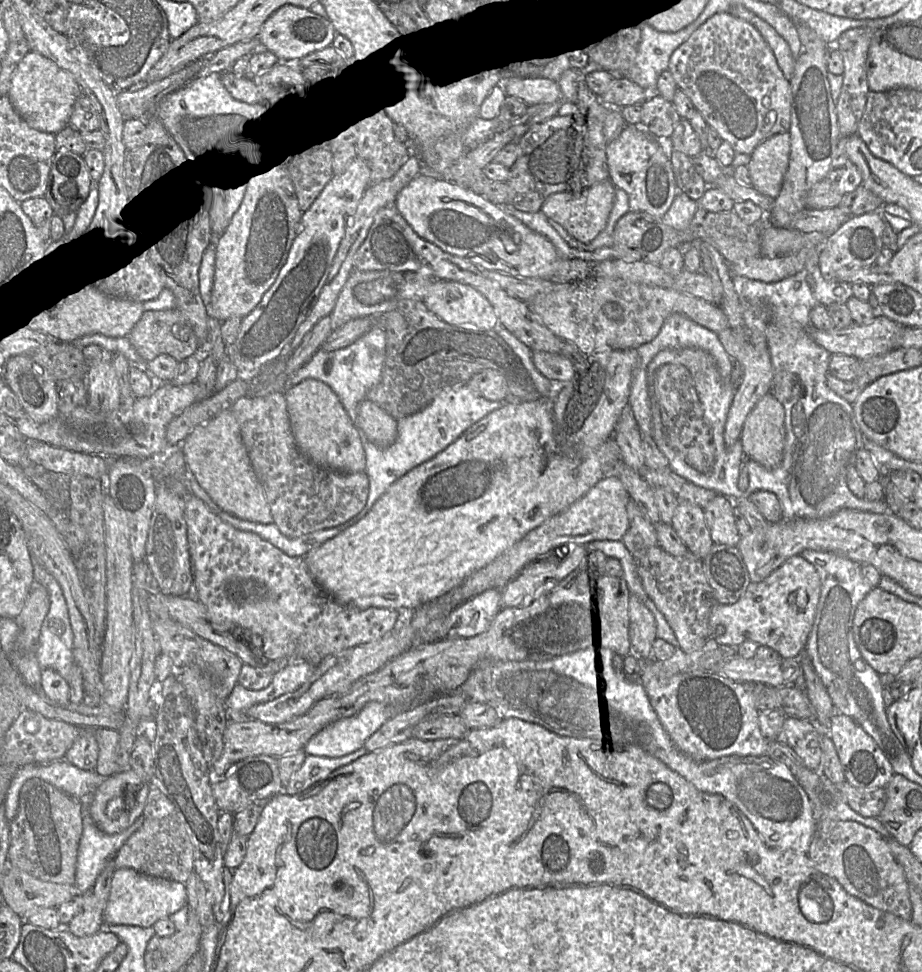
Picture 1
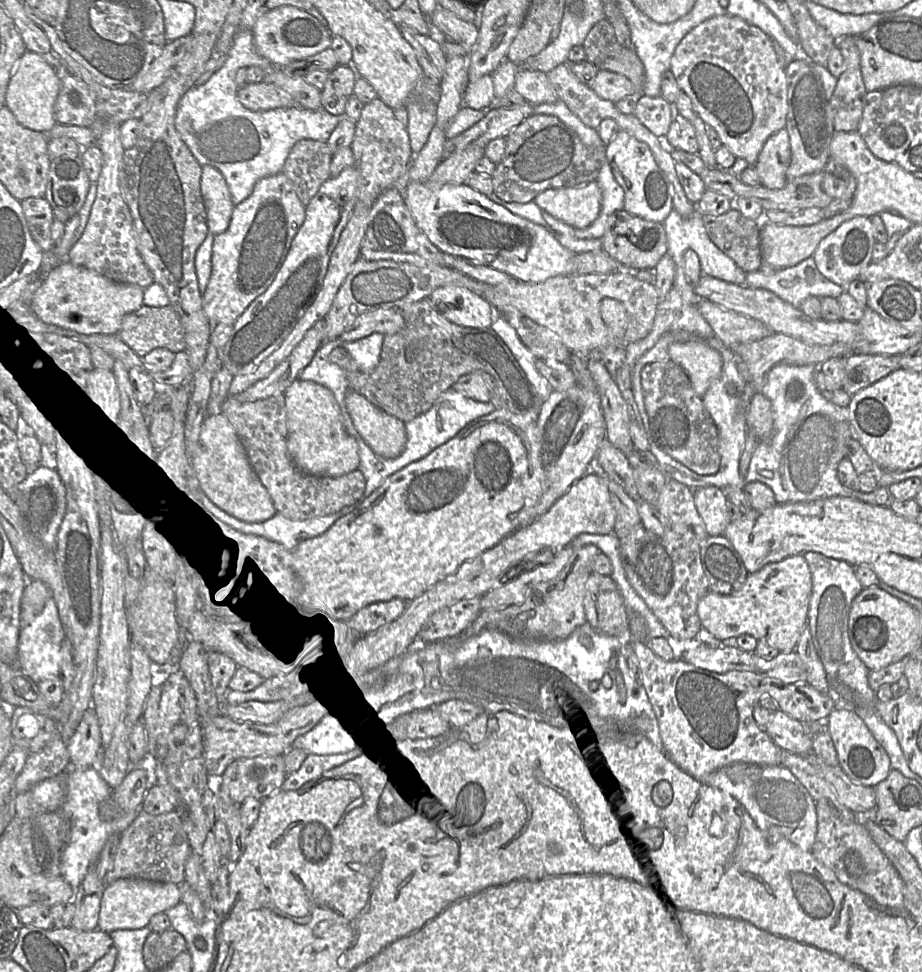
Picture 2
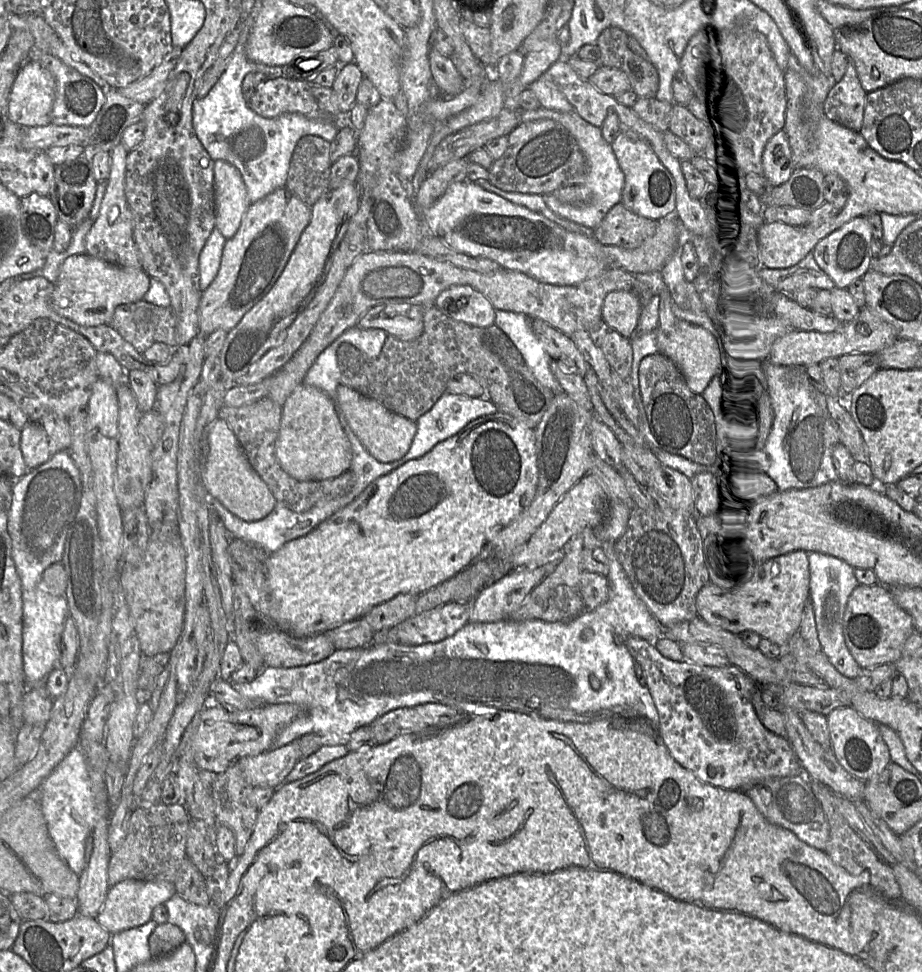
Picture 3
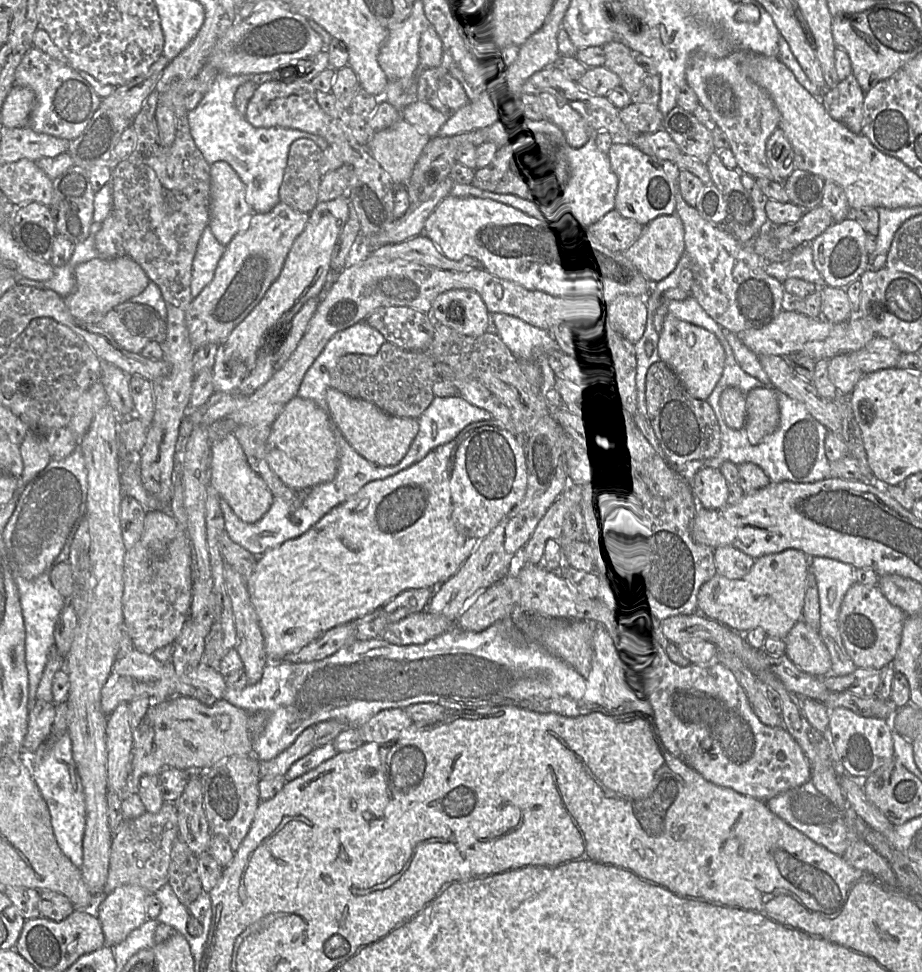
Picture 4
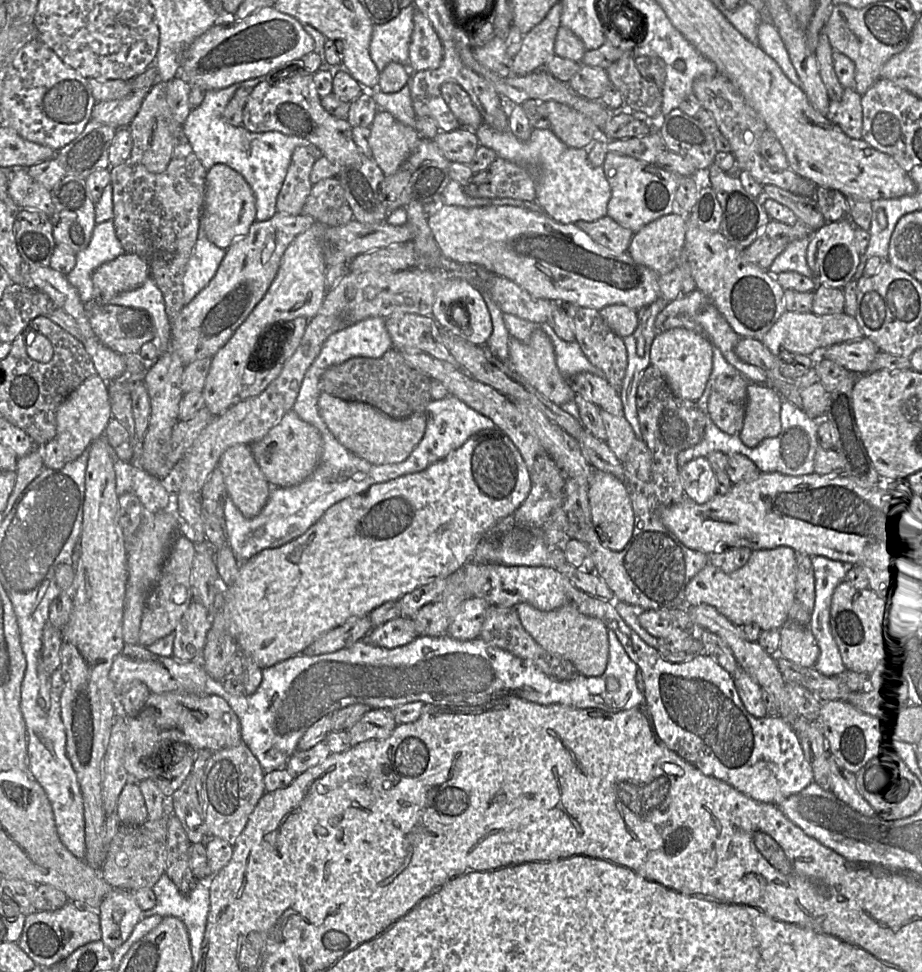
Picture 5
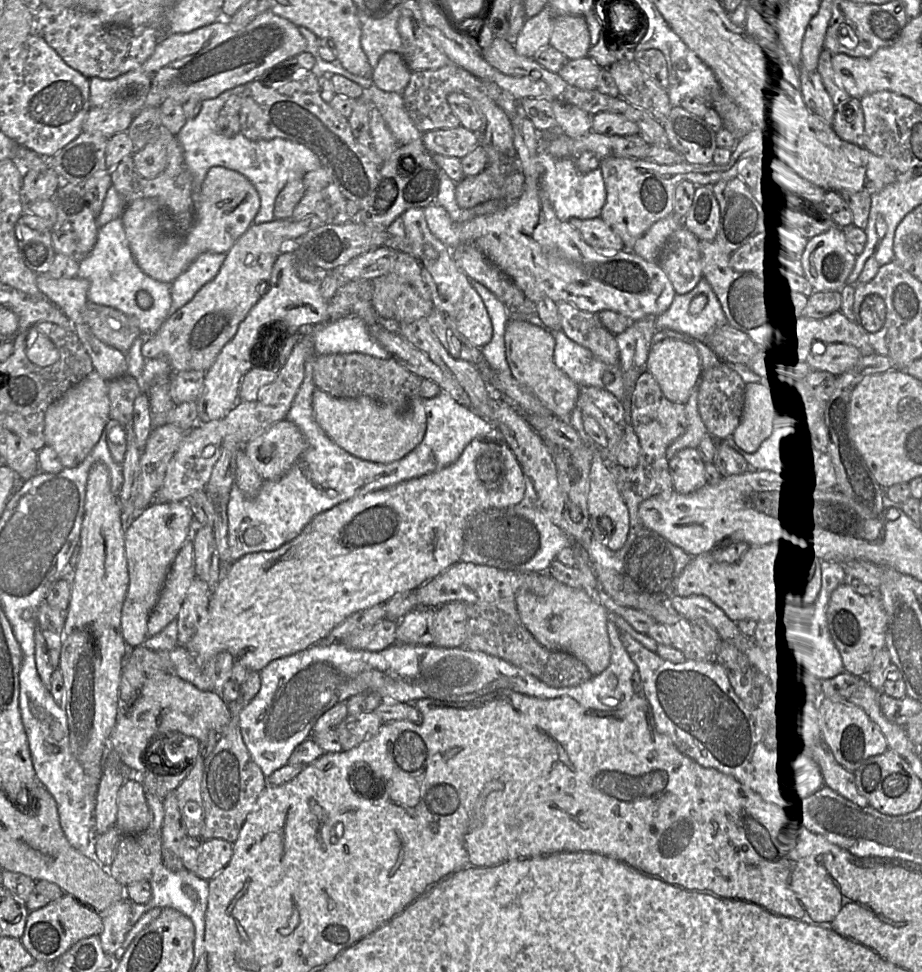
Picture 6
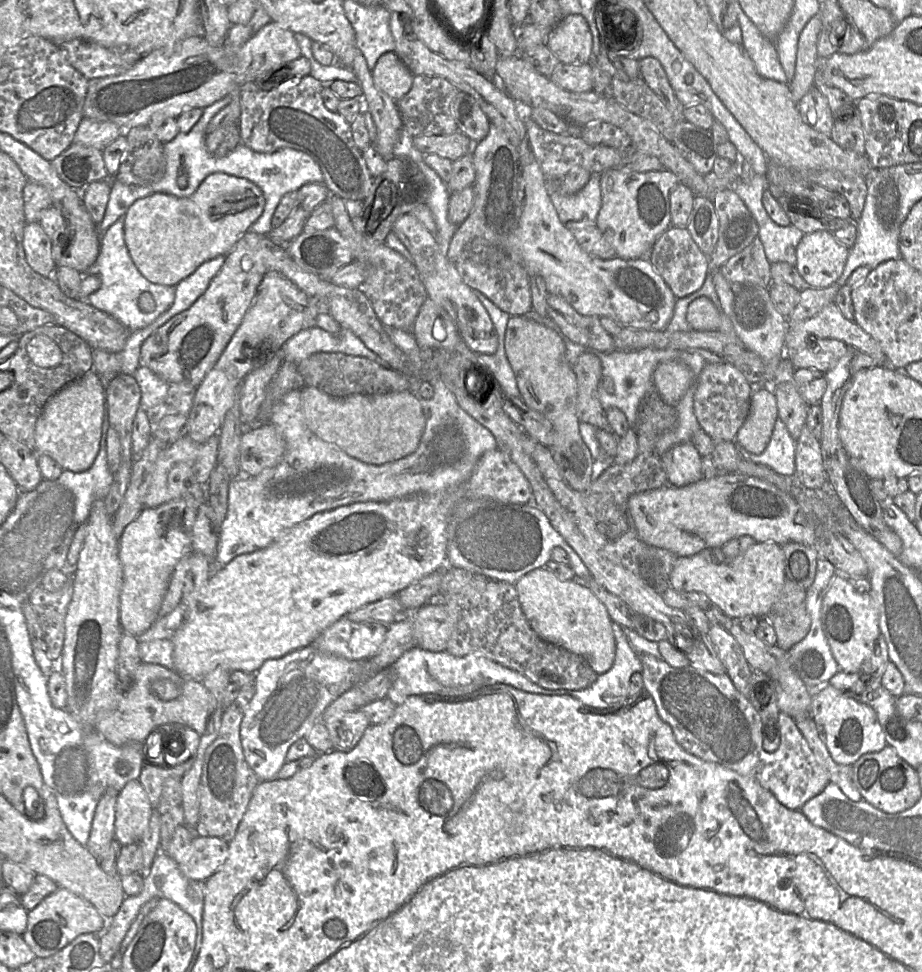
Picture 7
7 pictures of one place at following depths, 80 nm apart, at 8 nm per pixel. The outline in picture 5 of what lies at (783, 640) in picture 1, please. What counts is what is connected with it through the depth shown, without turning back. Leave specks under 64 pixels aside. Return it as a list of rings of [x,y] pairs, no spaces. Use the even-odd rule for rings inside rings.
[[[786,546],[755,550],[744,566],[729,574],[709,562],[688,582],[685,604],[711,605],[740,627],[756,623],[762,630],[779,630],[788,621],[789,610],[796,599],[795,553]]]

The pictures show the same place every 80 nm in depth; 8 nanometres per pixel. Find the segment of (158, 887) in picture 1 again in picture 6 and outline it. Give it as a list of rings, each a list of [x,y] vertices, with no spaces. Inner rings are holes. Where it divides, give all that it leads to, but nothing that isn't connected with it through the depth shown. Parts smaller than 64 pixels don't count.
[[[123,897],[100,913],[103,921],[103,931],[100,934],[101,945],[103,951],[109,956],[113,956],[122,946],[132,927],[131,905],[132,902],[127,897]]]

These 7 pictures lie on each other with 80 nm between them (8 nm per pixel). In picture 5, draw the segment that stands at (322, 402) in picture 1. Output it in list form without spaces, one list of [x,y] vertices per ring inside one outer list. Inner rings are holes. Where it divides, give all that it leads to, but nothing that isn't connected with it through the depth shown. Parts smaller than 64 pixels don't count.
[[[291,409],[263,438],[249,447],[271,486],[288,488],[302,483],[314,472],[322,454],[322,438],[314,426],[303,421]]]

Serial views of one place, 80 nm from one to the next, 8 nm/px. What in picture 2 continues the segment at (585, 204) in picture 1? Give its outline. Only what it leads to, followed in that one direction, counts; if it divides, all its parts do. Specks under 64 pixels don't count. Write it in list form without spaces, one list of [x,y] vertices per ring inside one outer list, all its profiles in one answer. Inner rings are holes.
[[[595,180],[583,186],[547,189],[534,201],[556,219],[574,228],[586,228],[600,215],[602,192]]]

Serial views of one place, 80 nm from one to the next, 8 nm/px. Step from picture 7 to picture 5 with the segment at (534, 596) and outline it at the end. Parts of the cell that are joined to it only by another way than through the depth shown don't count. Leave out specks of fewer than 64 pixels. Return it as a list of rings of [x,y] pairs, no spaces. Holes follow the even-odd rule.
[[[519,603],[516,611],[530,636],[547,652],[570,661],[580,675],[599,676],[605,671],[609,655],[608,628],[600,619],[587,616],[571,605],[541,611],[528,603]]]

